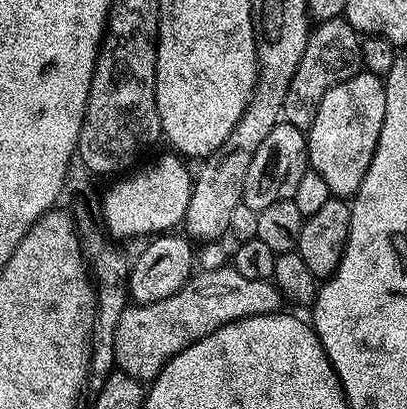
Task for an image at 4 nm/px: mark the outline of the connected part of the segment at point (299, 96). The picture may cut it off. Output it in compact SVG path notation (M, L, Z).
M345 16L317 22L311 28L304 55L300 55L300 67L296 67L296 75L292 75L288 95L284 95L281 120L297 129L309 131L316 119L320 99L324 99L332 87L363 72L362 43L363 38L347 23Z

